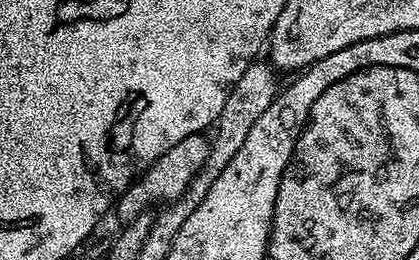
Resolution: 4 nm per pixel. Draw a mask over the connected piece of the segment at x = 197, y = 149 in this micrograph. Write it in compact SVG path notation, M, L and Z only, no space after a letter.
M204 133L192 134L179 140L175 148L167 148L163 156L146 165L145 171L136 178L125 190L120 191L115 203L115 215L118 223L128 224L135 220L135 216L152 211L158 204L174 202L191 184L191 180L205 166L209 155L210 139Z

